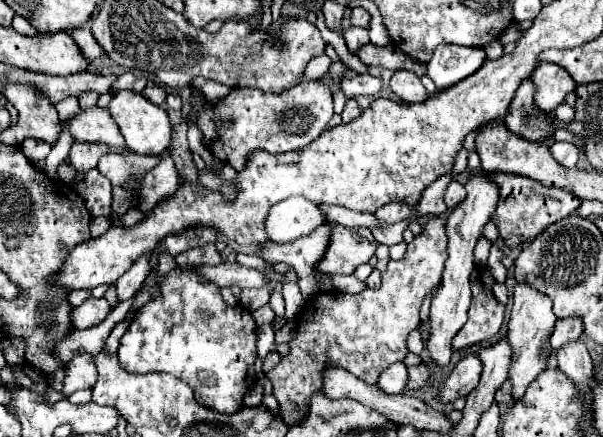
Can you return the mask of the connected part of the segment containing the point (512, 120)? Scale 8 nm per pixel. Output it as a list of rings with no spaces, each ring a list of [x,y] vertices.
[[[524,81],[518,87],[518,93],[508,109],[508,115],[504,117],[504,125],[514,131],[514,135],[524,137],[526,141],[544,143],[556,133],[556,125],[552,123],[552,115],[538,109],[534,103],[536,85],[532,81]]]

